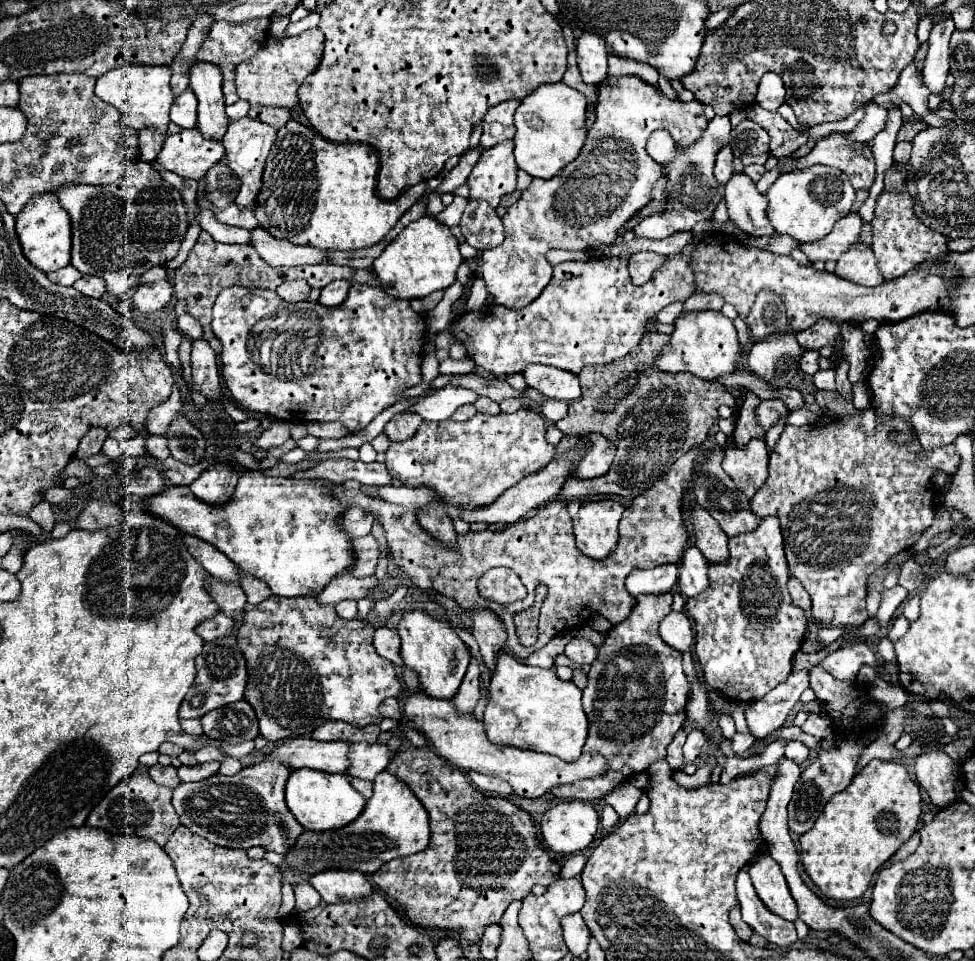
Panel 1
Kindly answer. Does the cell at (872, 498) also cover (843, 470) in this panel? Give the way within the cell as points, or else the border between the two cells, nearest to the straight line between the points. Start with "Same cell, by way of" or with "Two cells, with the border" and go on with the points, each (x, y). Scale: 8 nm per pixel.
Same cell, by way of (856, 482)

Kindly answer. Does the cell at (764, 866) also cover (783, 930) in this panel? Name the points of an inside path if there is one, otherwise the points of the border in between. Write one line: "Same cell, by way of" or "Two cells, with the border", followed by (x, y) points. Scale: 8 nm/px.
Two cells, with the border (749, 867), (749, 875), (759, 899), (763, 901), (769, 911), (779, 915), (779, 917), (783, 917), (787, 921), (793, 922)

